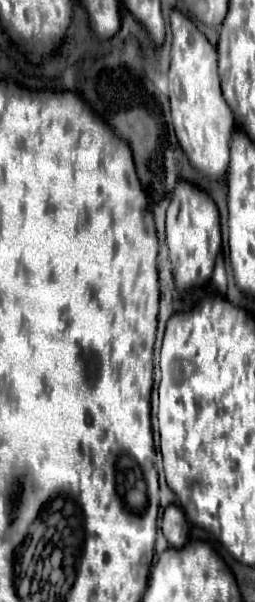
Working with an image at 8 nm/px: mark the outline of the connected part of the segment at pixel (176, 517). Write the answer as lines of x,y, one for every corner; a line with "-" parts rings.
167,506
161,518
161,530
163,536
167,538
169,546
173,548
181,548
187,542
187,534
189,534
189,522
183,514
183,510
179,506

